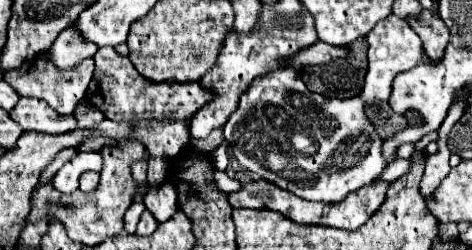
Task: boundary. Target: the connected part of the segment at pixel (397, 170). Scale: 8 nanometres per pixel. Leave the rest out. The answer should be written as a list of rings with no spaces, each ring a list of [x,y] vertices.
[[[397,160],[397,162],[391,162],[391,164],[385,168],[385,174],[381,174],[379,180],[393,182],[393,180],[401,178],[407,170],[411,170],[411,162],[409,162],[409,160]]]

